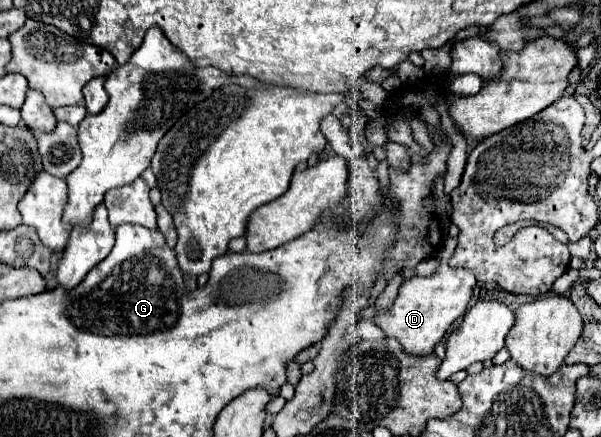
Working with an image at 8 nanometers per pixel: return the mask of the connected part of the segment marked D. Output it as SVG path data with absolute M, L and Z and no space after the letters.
M445 238L439 252L439 266L431 276L413 276L405 280L393 306L387 312L375 314L375 324L385 332L385 336L395 338L405 352L413 356L427 356L433 352L435 344L445 336L447 328L465 314L473 288L477 284L475 276L467 268L451 268L447 262L453 254L455 238Z

